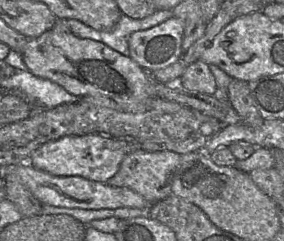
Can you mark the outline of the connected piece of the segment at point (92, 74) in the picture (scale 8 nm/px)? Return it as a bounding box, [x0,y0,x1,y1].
[21,29,157,104]

